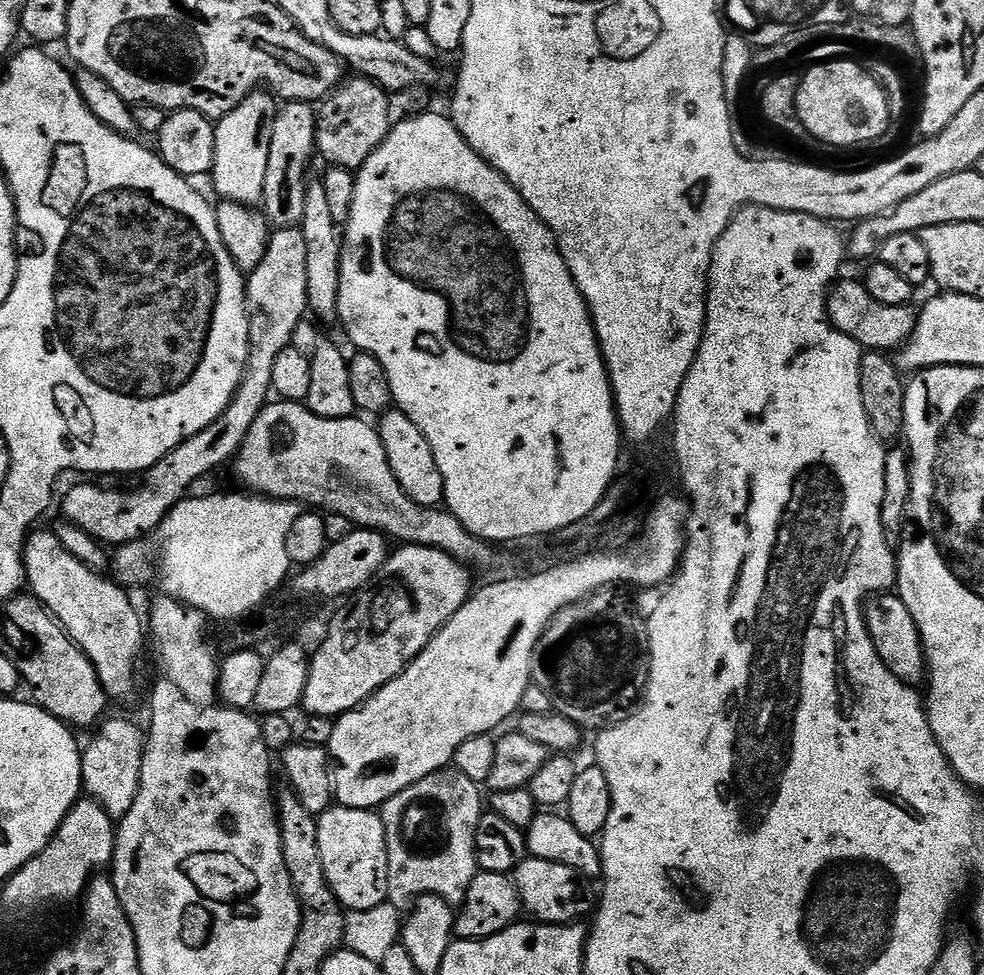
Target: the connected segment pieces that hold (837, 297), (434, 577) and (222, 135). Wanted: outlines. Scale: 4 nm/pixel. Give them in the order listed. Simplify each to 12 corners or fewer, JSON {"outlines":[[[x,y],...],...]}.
{"outlines":[[[859,279],[831,289],[828,319],[864,350],[891,353],[917,309],[870,298]],[[404,544],[310,656],[305,713],[339,718],[411,664],[473,573]],[[251,92],[215,121],[221,201],[263,201],[277,97]]]}

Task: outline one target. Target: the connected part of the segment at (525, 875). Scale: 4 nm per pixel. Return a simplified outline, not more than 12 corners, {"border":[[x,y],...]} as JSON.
{"border":[[529,856],[514,879],[523,911],[574,924],[593,911],[589,881]]}

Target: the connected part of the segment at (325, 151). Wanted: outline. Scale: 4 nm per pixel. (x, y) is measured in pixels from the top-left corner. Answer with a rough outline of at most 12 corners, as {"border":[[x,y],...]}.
{"border":[[345,79],[319,105],[316,151],[359,170],[394,117],[389,93]]}

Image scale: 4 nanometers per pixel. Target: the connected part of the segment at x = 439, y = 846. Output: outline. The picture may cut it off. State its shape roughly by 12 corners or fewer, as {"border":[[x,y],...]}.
{"border":[[454,766],[378,815],[387,903],[464,903],[486,800]]}

